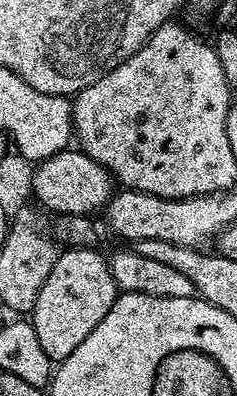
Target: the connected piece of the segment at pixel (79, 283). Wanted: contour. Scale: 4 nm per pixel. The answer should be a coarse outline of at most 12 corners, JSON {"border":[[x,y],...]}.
{"border":[[95,247],[60,250],[29,321],[62,361],[120,289]]}

